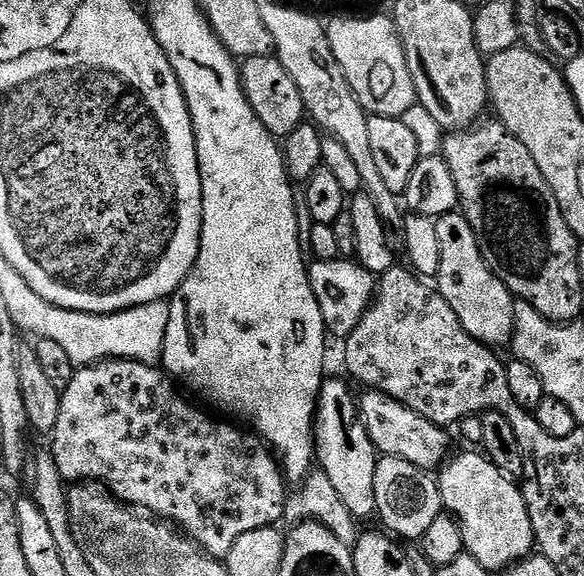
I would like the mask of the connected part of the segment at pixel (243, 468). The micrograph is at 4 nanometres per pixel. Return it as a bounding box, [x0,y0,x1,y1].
[48,361,288,559]

